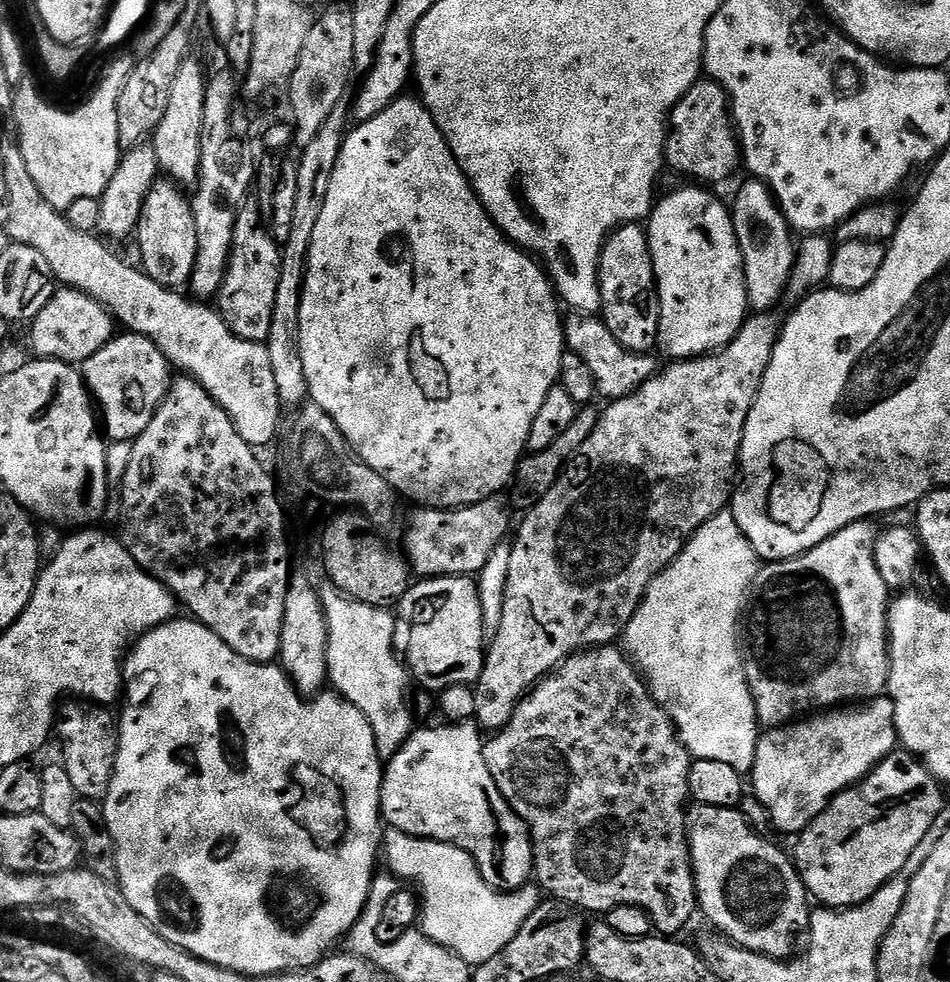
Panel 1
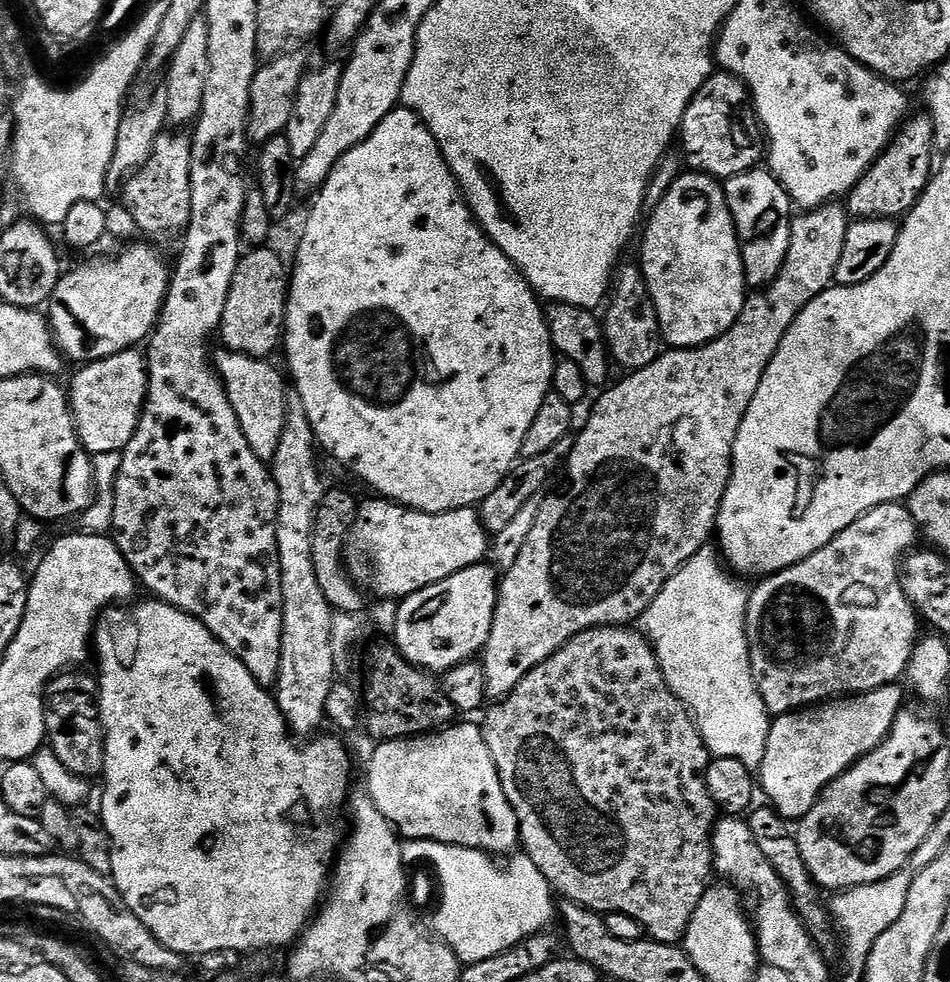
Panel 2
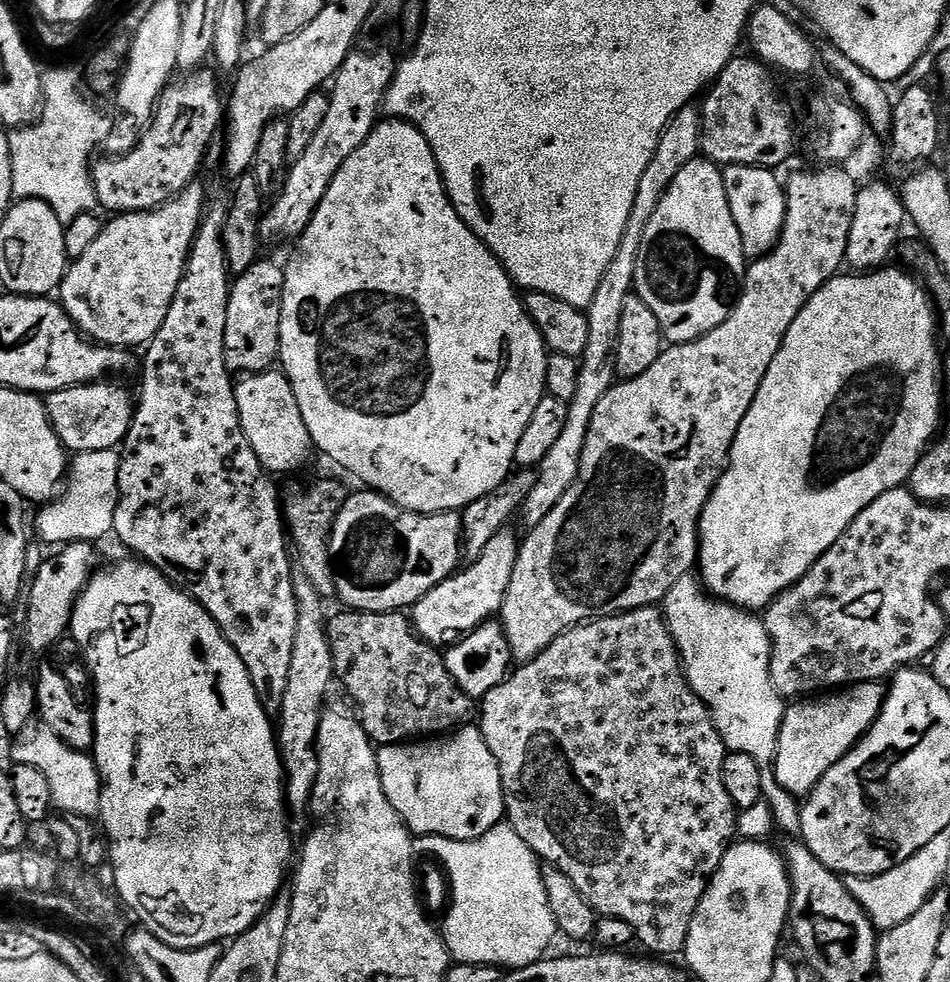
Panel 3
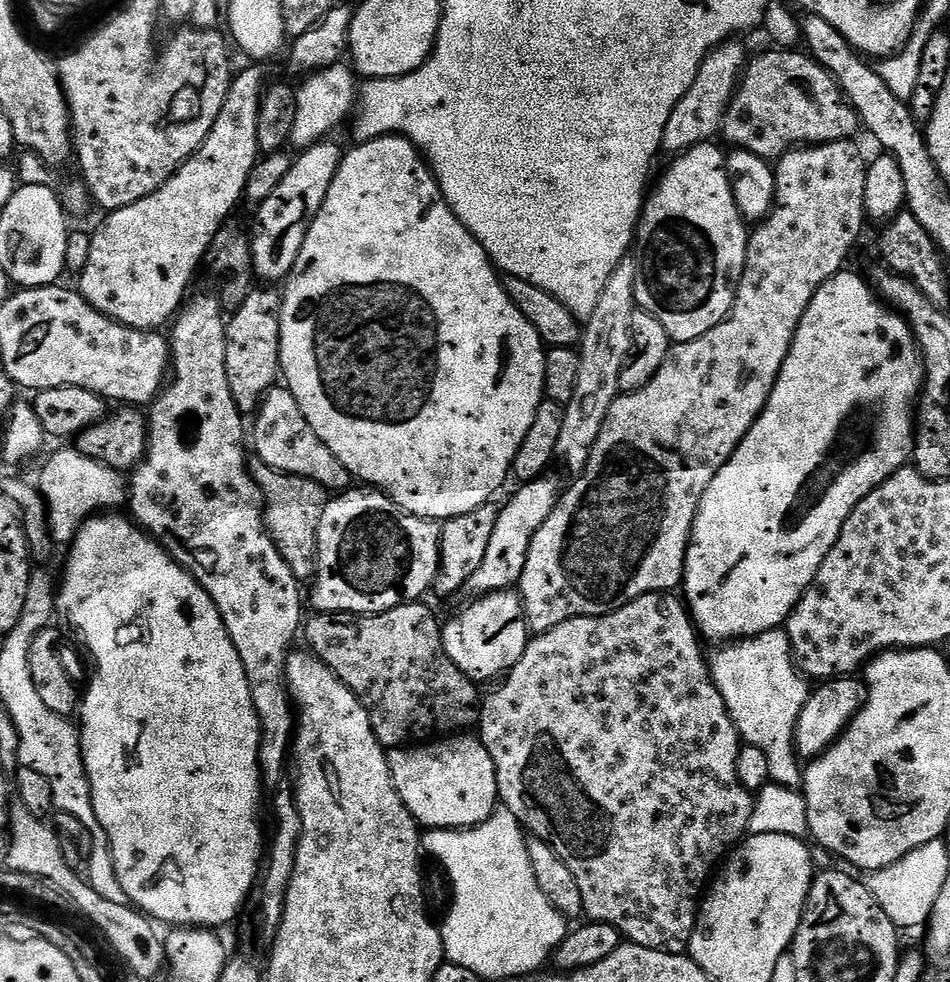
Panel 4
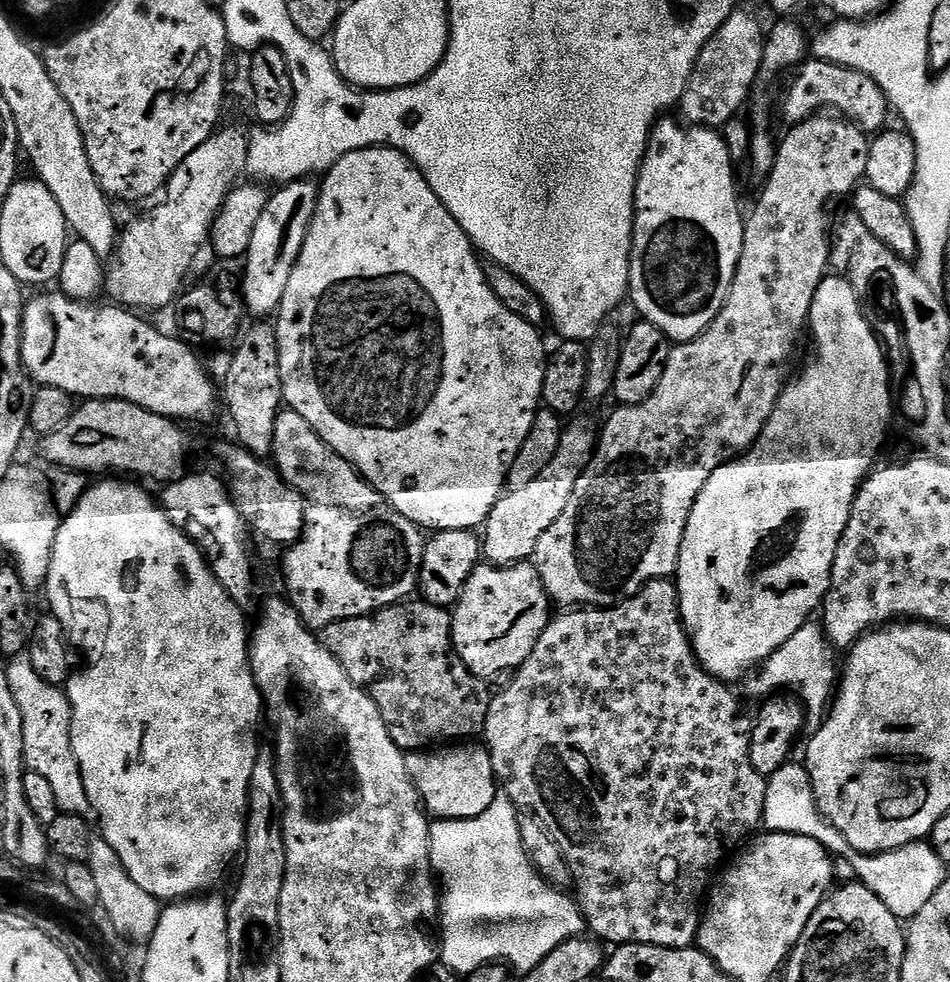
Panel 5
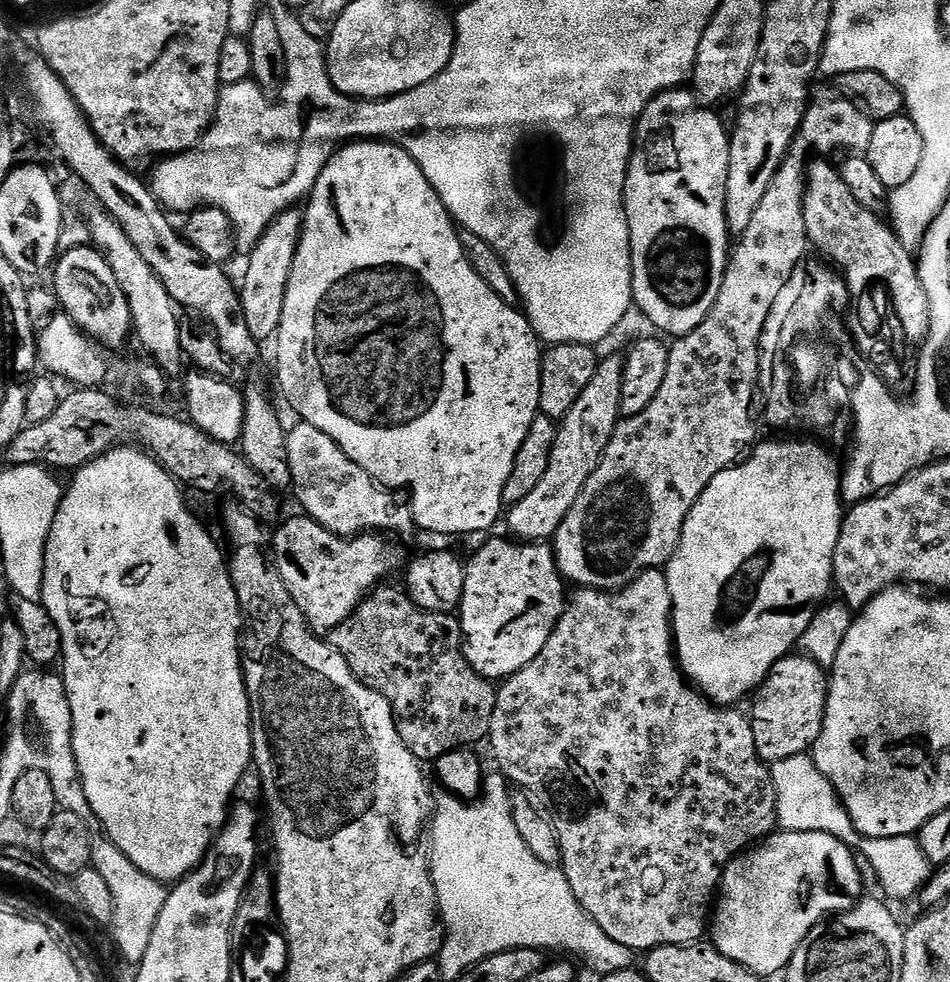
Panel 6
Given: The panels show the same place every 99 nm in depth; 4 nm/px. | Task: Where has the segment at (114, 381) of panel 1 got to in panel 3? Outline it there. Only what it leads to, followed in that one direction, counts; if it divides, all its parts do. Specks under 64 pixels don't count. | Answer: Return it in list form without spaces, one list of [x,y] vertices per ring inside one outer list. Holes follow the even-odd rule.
[[[108,383],[79,384],[47,393],[48,417],[52,419],[52,424],[69,453],[110,451],[123,445],[132,425],[134,396],[122,385]]]

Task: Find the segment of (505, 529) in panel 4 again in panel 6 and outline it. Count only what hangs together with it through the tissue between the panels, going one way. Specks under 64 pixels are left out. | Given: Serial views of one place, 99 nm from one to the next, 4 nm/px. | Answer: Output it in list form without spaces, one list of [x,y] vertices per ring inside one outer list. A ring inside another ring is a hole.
[[[618,355],[604,356],[600,361],[594,378],[590,378],[590,386],[582,390],[578,402],[570,406],[570,414],[566,414],[556,429],[554,450],[550,454],[550,466],[546,474],[542,474],[542,482],[522,498],[522,502],[511,505],[506,512],[508,528],[513,537],[520,542],[548,542],[555,537],[558,526],[562,526],[562,518],[570,514],[570,506],[582,494],[582,486],[594,474],[610,438],[614,434],[620,415],[620,399],[622,398],[622,378],[624,377],[624,361]]]

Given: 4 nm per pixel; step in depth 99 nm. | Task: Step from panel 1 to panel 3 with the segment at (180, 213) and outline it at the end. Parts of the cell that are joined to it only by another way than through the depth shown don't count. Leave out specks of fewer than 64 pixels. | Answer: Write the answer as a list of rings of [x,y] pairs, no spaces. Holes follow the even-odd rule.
[[[208,66],[201,67],[191,74],[181,75],[173,79],[160,101],[156,104],[156,113],[152,115],[152,125],[144,131],[144,137],[134,146],[132,152],[115,158],[97,159],[91,165],[92,180],[96,191],[97,202],[101,209],[109,208],[109,213],[121,212],[149,212],[151,208],[160,208],[167,200],[175,198],[183,188],[197,179],[200,167],[204,164],[204,155],[216,136],[216,131],[221,131],[222,117],[226,108],[222,103],[222,92],[216,85],[217,73],[211,72]]]

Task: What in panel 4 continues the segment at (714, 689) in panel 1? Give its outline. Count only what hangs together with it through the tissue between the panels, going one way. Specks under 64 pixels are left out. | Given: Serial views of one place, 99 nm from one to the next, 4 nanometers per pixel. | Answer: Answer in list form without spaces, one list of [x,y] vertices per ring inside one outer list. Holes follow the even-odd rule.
[[[787,631],[763,632],[761,636],[725,643],[721,648],[724,649],[710,660],[712,683],[728,707],[736,732],[745,745],[759,748],[762,754],[766,754],[768,775],[775,783],[789,790],[799,789],[802,784],[802,764],[796,754],[796,723],[798,714],[802,714],[802,706],[808,701],[810,684],[792,659]]]

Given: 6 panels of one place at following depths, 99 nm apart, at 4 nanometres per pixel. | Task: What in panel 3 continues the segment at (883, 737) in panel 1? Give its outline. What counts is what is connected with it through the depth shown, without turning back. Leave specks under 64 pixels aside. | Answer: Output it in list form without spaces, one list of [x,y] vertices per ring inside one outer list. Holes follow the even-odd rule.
[[[871,680],[789,703],[784,709],[774,765],[780,785],[794,797],[807,797],[826,770],[841,760],[868,733],[870,726],[874,726],[885,695],[885,685]]]

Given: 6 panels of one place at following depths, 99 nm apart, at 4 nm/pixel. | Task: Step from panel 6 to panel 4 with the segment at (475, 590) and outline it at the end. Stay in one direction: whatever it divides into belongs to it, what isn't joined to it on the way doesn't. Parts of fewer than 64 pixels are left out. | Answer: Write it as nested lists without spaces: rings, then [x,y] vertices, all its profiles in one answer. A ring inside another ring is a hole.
[[[516,590],[502,592],[489,592],[487,596],[477,596],[471,601],[452,621],[443,625],[444,649],[449,658],[471,680],[483,682],[503,677],[522,658],[530,639],[528,621],[524,619],[524,602],[520,599],[520,593]]]

